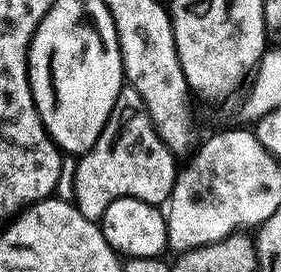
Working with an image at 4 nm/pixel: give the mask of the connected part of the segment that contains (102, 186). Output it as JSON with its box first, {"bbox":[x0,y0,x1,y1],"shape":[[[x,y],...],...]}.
{"bbox":[72,85,176,221],"shape":[[[129,85],[122,86],[100,137],[96,137],[92,147],[80,156],[77,163],[72,202],[81,215],[95,221],[101,220],[108,205],[120,197],[162,205],[169,200],[174,188],[176,157],[156,133],[144,97]]]}

